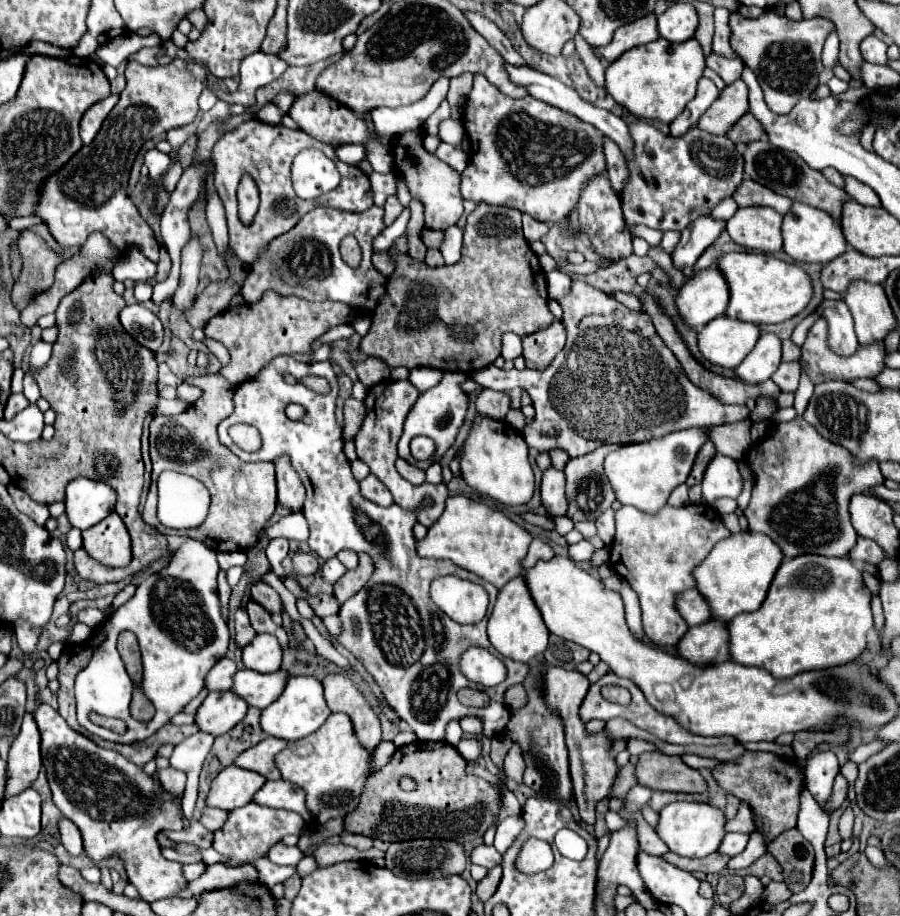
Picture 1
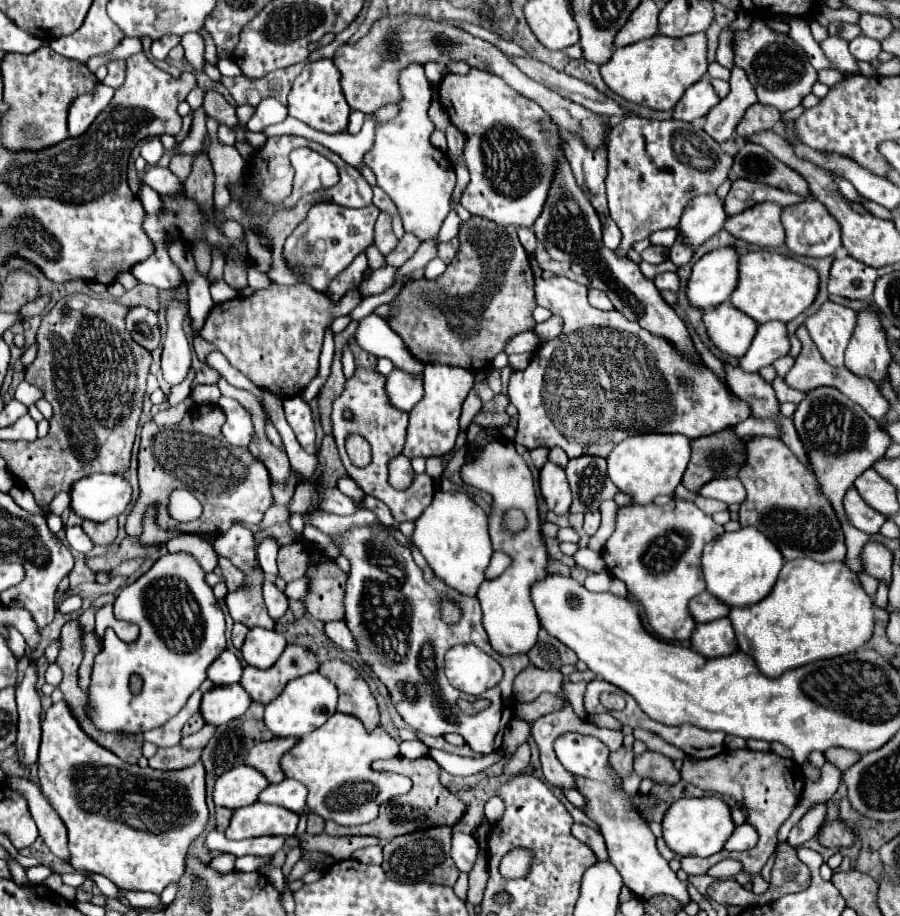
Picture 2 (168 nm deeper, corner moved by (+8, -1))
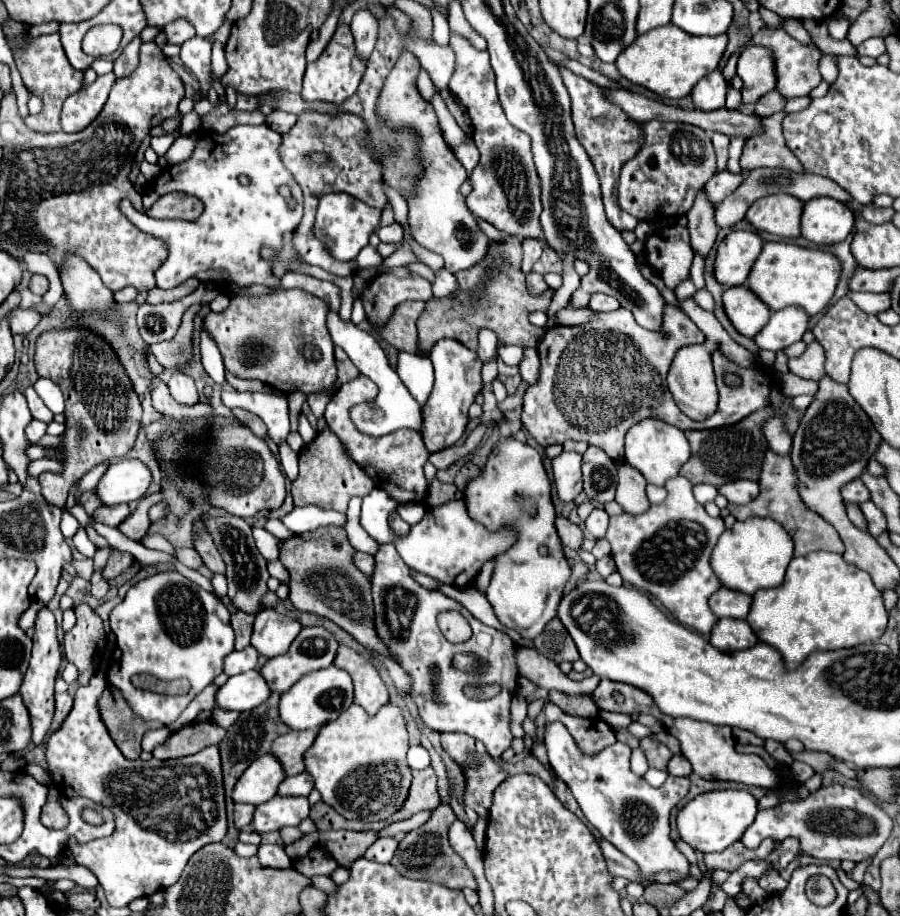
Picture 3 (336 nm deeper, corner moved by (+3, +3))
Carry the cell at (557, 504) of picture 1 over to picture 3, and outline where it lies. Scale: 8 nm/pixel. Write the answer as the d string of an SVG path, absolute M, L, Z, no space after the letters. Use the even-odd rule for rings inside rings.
M563 451L559 457L553 459L553 481L561 501L569 503L583 491L581 479L581 455Z

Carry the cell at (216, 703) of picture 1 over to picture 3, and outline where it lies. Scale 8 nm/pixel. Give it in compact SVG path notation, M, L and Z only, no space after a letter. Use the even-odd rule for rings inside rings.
M253 669L235 677L229 677L223 687L217 691L217 707L227 711L249 711L269 697L269 687L261 675Z

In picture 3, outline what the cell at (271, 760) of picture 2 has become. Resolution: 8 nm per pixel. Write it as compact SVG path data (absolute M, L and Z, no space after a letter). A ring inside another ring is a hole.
M289 731L285 735L279 735L273 741L271 747L271 755L275 755L279 759L279 763L283 765L285 775L297 775L305 771L303 765L303 753L311 747L311 743L315 741L317 731Z

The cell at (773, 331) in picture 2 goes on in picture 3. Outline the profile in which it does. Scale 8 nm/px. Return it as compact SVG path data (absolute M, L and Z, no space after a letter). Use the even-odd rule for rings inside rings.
M785 307L781 311L773 311L769 323L755 335L755 343L763 351L781 351L797 341L801 341L807 331L809 315L797 311L797 307Z

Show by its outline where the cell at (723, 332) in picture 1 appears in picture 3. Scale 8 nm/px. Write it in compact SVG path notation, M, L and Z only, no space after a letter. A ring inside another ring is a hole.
M745 285L725 289L723 307L733 327L749 339L753 339L771 317L769 307L763 305Z

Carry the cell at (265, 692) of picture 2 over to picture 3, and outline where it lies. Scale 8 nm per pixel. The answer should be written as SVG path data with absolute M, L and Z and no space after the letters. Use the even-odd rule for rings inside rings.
M305 627L297 635L297 639L291 643L289 651L285 655L269 659L259 669L259 673L261 673L261 677L265 679L265 683L269 685L271 691L287 693L303 675L329 667L333 663L333 659L335 659L335 653L337 653L337 641L335 641L335 637L329 631L325 631L323 627Z

